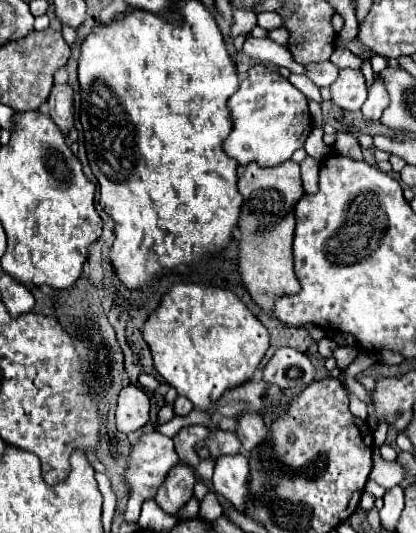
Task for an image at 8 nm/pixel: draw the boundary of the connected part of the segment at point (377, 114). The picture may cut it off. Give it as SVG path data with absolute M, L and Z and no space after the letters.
M369 92L369 98L365 100L361 112L365 114L365 118L379 120L387 106L389 106L389 94L387 92Z

